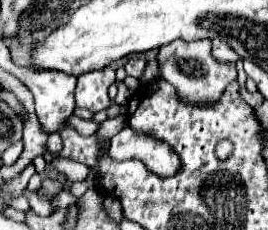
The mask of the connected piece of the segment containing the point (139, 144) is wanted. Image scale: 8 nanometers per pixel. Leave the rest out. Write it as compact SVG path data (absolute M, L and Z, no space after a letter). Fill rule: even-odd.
M129 126L111 138L109 154L113 160L137 158L161 176L177 174L179 168L179 158L177 154L173 154L173 148L165 144L165 140L157 140L155 136L151 138L149 134L135 132Z

